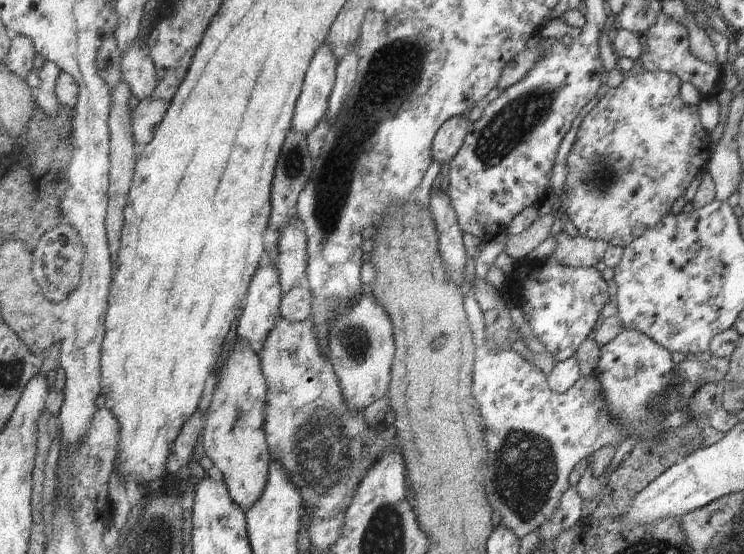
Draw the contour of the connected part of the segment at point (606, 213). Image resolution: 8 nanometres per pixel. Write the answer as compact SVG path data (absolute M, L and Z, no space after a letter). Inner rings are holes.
M647 71L641 72L641 74L629 72L624 74L624 77L618 86L608 88L597 104L589 110L587 116L581 120L579 130L575 134L575 141L571 144L571 149L567 154L567 158L565 158L566 180L565 184L563 184L561 201L557 199L557 206L560 206L561 210L565 212L565 218L575 227L578 236L593 241L601 240L610 246L618 246L619 248L625 247L629 242L638 238L647 228L652 228L666 213L671 212L673 202L683 196L689 182L697 173L702 172L701 170L712 152L709 134L699 123L697 106L685 105L679 99L681 83L677 76L662 71Z

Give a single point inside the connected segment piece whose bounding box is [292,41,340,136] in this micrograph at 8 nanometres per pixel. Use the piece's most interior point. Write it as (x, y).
(312, 107)

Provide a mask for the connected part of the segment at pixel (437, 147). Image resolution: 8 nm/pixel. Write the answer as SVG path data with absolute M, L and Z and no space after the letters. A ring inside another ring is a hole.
M462 115L450 119L439 129L432 145L432 158L435 163L450 164L456 158L461 148L464 147L471 124L466 115Z

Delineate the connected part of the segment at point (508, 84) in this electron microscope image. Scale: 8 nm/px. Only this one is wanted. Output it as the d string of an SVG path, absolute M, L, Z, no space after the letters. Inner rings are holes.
M540 38L539 45L535 50L525 50L521 52L513 61L509 62L504 69L498 89L503 92L521 83L531 72L533 68L544 58L544 52L550 48L557 40L554 38Z

